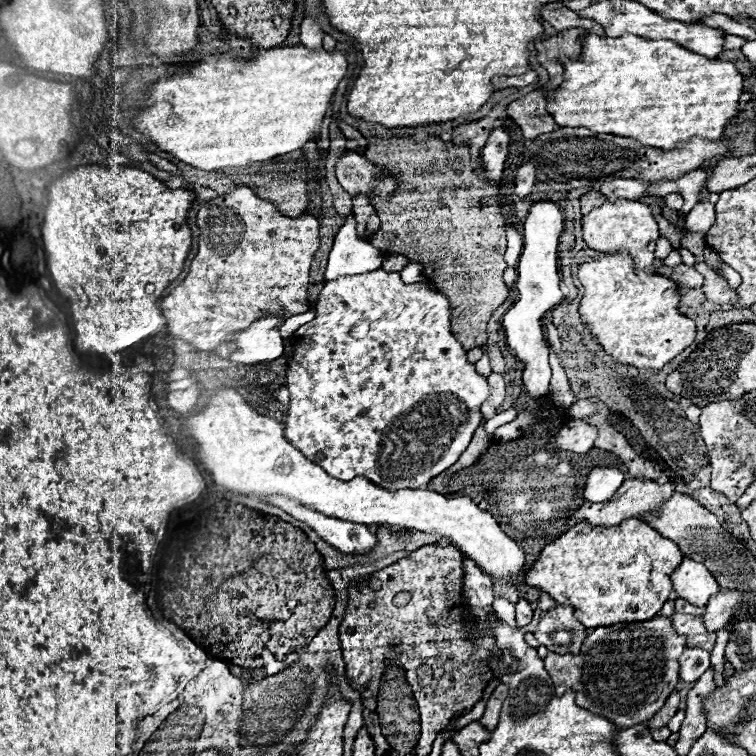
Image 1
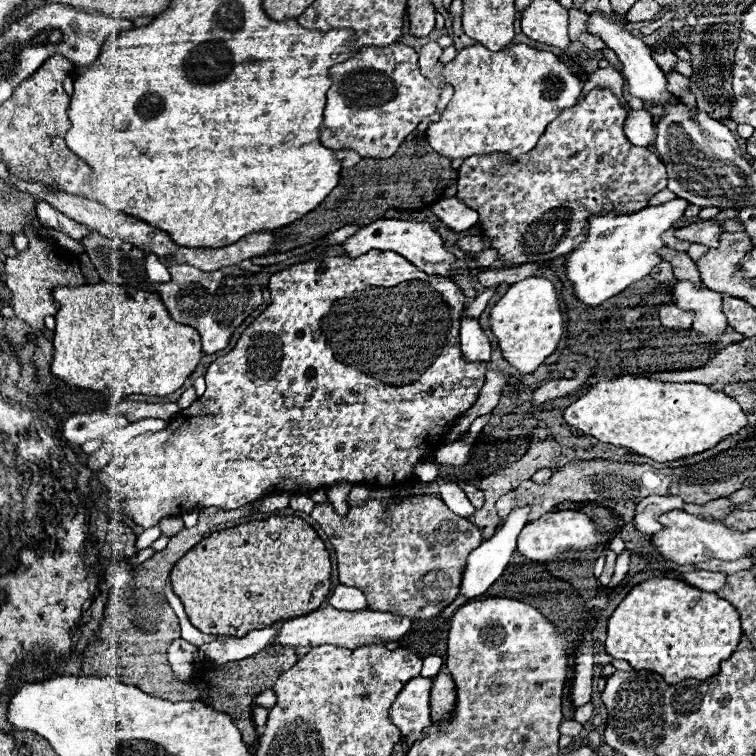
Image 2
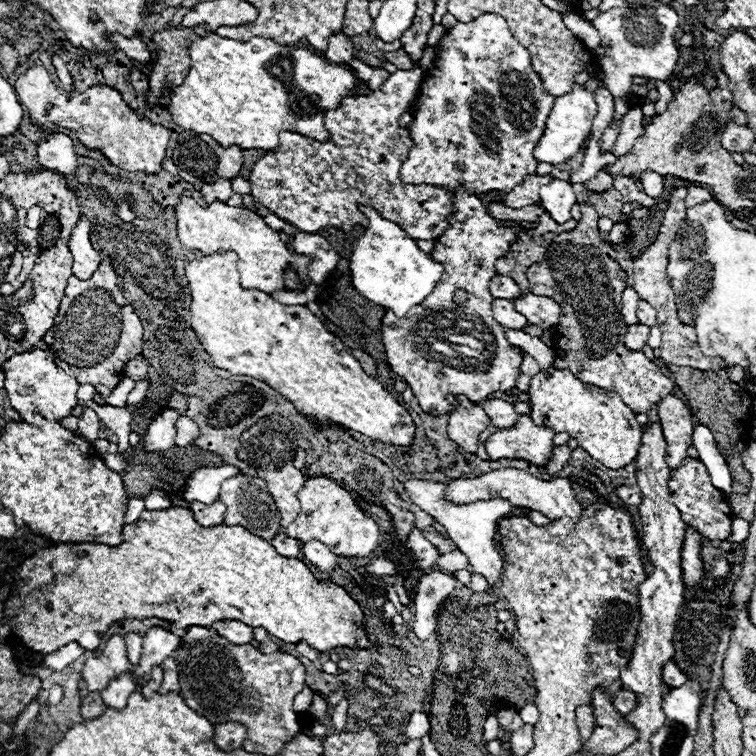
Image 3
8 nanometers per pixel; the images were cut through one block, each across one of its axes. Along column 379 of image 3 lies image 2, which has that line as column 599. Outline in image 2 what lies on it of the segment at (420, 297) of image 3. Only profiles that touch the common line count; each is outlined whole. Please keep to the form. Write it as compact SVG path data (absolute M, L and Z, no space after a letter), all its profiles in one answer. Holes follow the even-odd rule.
M674 198L666 204L646 206L630 214L606 212L590 216L588 240L566 256L566 270L568 278L574 282L576 296L588 306L598 306L604 300L626 290L630 284L646 278L652 272L652 268L662 262L658 250L664 248L666 244L662 242L660 236L684 216L686 206L688 206L686 200Z

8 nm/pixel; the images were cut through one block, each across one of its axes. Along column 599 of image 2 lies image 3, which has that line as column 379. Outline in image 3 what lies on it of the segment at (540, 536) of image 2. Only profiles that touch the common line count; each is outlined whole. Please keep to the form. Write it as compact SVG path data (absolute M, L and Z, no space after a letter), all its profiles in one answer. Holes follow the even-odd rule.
M318 476L308 478L304 488L298 492L298 500L302 506L302 512L294 524L286 528L286 536L298 540L298 542L310 542L320 540L334 552L336 556L346 558L368 558L380 544L380 528L378 524L356 504L356 500L350 496L350 492L340 486L336 480Z

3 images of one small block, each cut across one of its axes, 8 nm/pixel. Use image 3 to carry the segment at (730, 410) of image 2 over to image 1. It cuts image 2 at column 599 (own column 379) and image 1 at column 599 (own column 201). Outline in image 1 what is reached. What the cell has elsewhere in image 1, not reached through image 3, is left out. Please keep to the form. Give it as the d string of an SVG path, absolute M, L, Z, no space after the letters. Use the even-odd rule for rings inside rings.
M628 254L604 256L580 264L578 280L584 286L579 314L593 338L614 360L636 368L660 370L694 342L696 324L678 312L680 292L676 282L636 270Z

